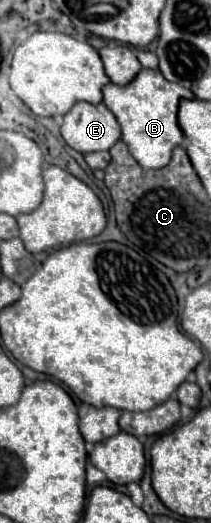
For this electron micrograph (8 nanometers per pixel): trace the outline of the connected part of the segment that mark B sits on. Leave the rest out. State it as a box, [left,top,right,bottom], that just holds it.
[104,69,194,169]

